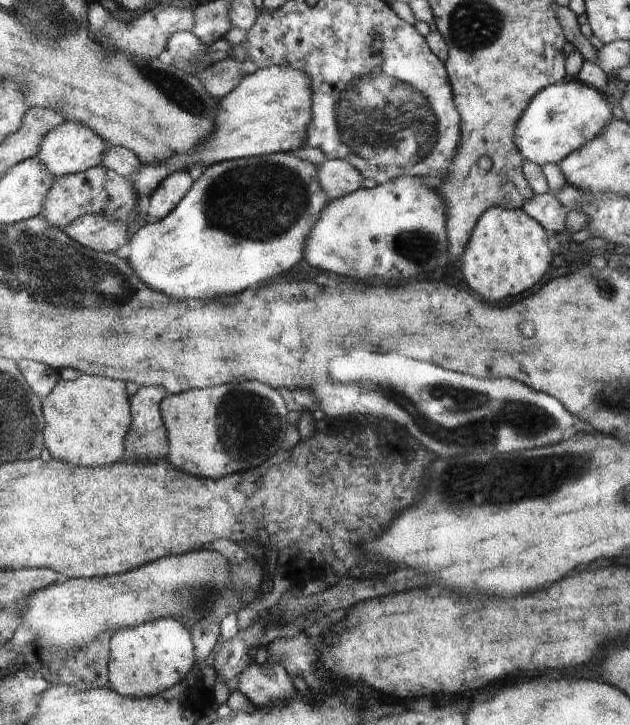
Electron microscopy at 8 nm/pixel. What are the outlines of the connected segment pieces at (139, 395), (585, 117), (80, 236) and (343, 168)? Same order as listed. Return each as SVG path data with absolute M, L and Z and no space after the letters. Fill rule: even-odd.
M165 386L140 388L131 397L133 404L133 425L127 437L127 451L125 460L142 460L142 462L158 462L170 456L171 442L169 430L162 412L162 402L170 395Z
M571 78L566 82L554 83L536 94L517 122L515 141L524 160L541 167L550 162L559 164L574 150L600 137L609 126L608 118L608 104L596 92L596 88L592 90L581 80Z
M96 214L79 218L65 231L76 242L104 253L123 253L131 242L126 222L116 222Z
M329 159L321 166L321 184L330 199L339 199L360 189L362 174L346 160Z

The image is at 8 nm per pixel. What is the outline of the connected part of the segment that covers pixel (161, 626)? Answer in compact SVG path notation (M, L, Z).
M166 618L166 620L156 620L150 624L142 624L136 628L122 630L120 634L114 636L112 640L112 662L109 664L111 676L111 688L120 694L135 697L157 697L165 690L174 688L182 680L188 680L186 674L192 672L190 668L194 666L194 647L190 640L190 632L186 630L186 624L182 624L176 618Z

